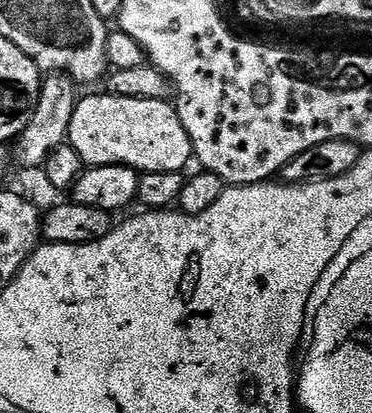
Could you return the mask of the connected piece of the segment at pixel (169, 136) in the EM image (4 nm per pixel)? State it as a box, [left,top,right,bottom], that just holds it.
[68,93,194,173]

